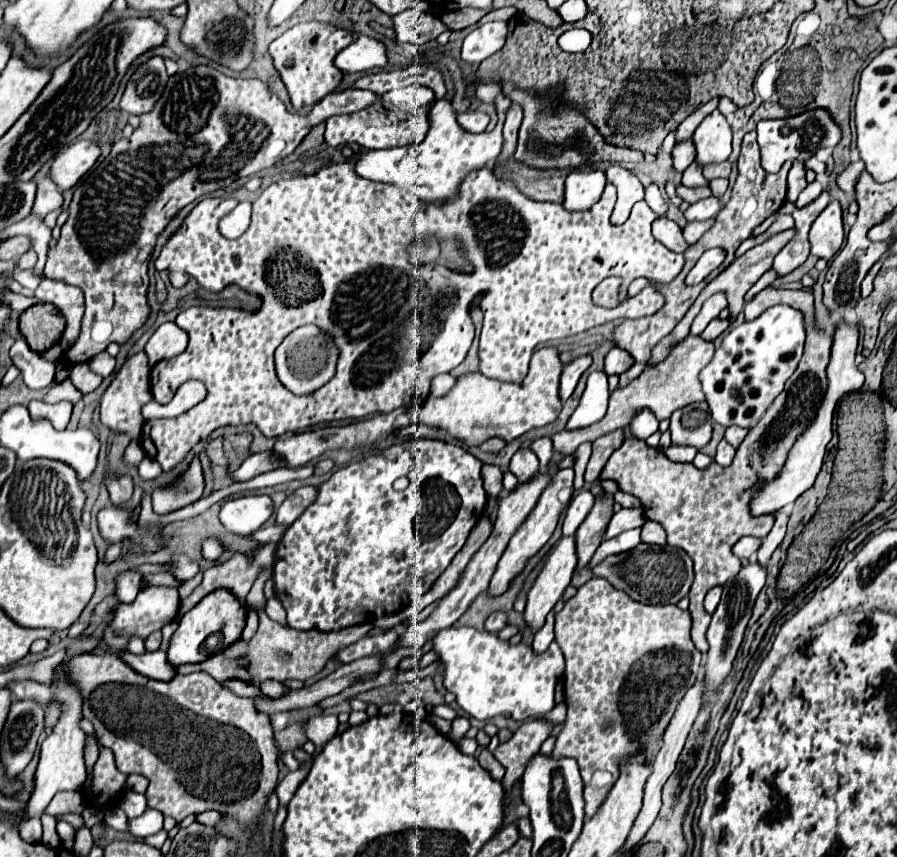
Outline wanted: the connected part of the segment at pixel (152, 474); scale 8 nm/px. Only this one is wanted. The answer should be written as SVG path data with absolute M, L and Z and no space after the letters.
M144 458L144 462L138 464L138 474L140 474L142 480L154 480L162 472L160 464L156 460L152 460L152 458Z

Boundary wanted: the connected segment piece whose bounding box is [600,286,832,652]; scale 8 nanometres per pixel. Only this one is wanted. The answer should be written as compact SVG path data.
M766 286L766 290L758 292L758 296L746 302L746 320L754 320L762 314L762 310L774 304L798 306L798 310L804 312L808 326L804 356L796 372L788 378L784 390L776 396L760 422L738 446L736 458L728 468L722 468L720 464L712 462L708 468L698 470L692 462L672 462L660 448L650 448L644 440L628 438L613 452L600 473L601 480L616 480L622 492L632 494L642 502L644 516L664 526L668 534L668 546L682 548L690 554L696 578L690 590L688 610L692 614L692 642L700 652L708 650L704 634L710 624L710 614L704 610L702 604L704 596L712 586L724 584L728 578L734 578L734 574L738 574L738 570L742 568L740 560L732 554L732 546L742 536L766 538L776 518L776 514L762 514L760 518L750 516L750 498L754 496L754 490L762 486L762 482L770 482L770 478L778 476L778 470L782 470L782 466L786 464L788 452L798 440L798 434L802 434L802 430L806 430L806 426L814 422L814 414L822 404L828 386L826 366L830 362L832 338L814 326L812 292Z

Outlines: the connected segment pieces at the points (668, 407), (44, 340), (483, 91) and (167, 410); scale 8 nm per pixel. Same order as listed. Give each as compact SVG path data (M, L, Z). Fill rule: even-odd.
M686 336L684 340L676 342L674 346L670 346L670 352L662 362L646 364L644 372L636 380L632 380L626 388L614 390L610 394L610 406L602 420L598 420L586 428L562 430L562 432L554 434L552 436L554 452L556 454L574 454L582 442L594 442L596 438L600 438L608 432L628 426L632 414L640 408L650 408L658 420L664 420L664 418L670 418L674 410L684 408L692 402L704 400L706 396L702 394L702 382L700 382L698 374L712 360L712 356L714 356L714 342L704 340L702 336Z
M46 302L30 306L20 316L20 332L36 352L50 348L62 336L64 324L64 316L58 312L58 308Z
M480 84L478 90L476 90L476 98L478 98L482 104L490 104L490 106L494 106L498 94L502 94L502 88L500 88L498 84L484 84L484 86Z
M188 380L178 388L176 396L168 404L158 404L156 400L152 400L142 408L142 412L144 416L148 416L148 420L174 418L196 406L204 396L206 396L206 386L200 380Z

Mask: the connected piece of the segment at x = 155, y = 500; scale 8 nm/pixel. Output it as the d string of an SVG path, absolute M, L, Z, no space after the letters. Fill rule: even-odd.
M194 460L190 464L190 470L172 486L160 488L152 494L152 504L156 514L168 514L172 510L178 510L186 504L196 502L202 496L204 490L204 478L200 462Z

